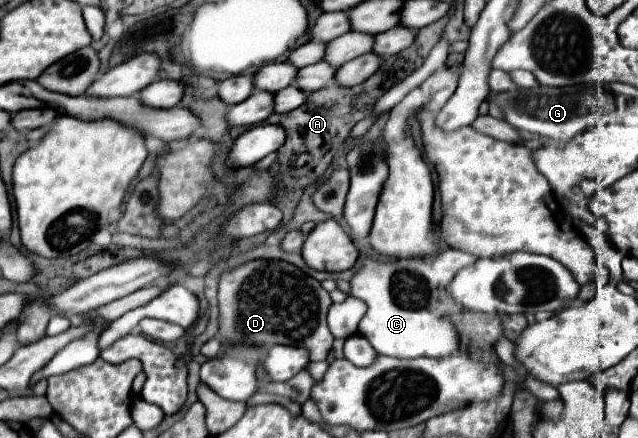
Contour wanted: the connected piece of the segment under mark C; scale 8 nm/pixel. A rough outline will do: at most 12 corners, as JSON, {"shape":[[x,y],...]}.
{"shape":[[478,257],[366,259],[350,295],[378,355],[444,359],[466,343],[446,287]]}

